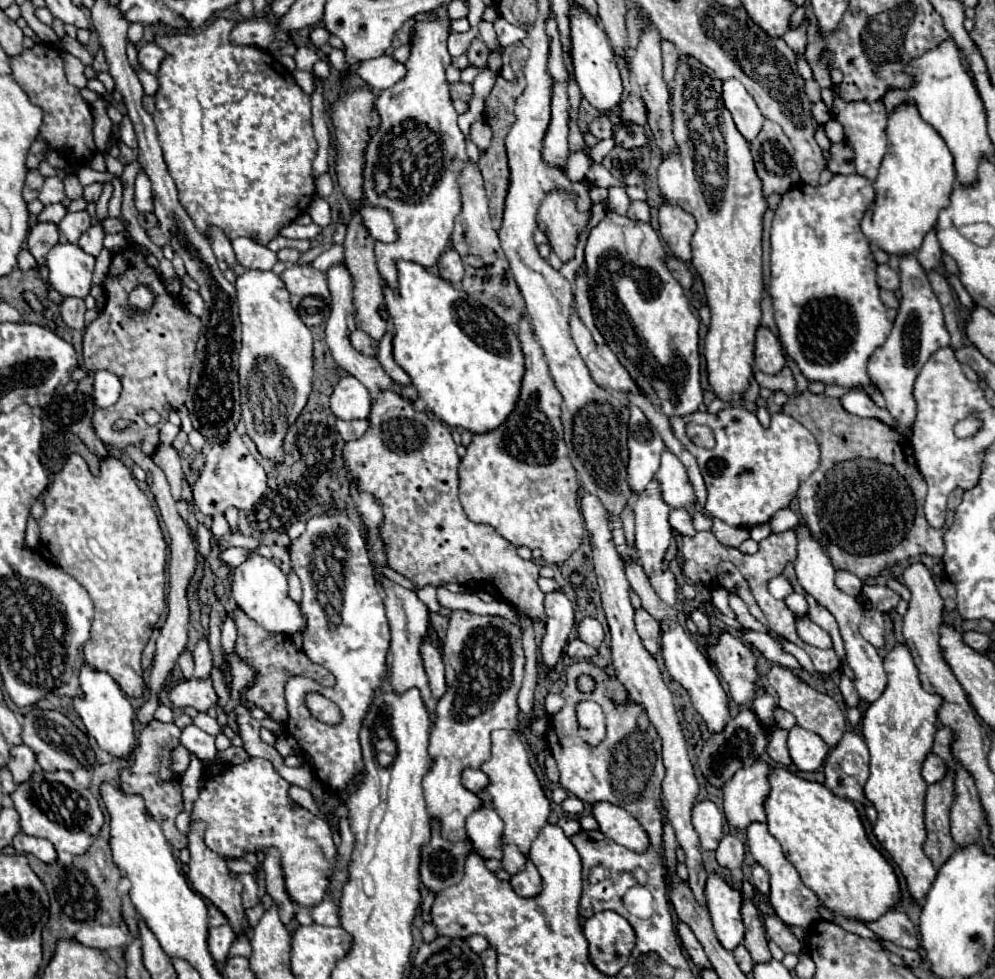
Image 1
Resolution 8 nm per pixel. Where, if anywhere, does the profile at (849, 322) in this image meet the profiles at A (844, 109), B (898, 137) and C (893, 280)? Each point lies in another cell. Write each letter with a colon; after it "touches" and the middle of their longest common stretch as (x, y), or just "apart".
A: touches (864, 177)
B: touches (865, 212)
C: touches (876, 277)

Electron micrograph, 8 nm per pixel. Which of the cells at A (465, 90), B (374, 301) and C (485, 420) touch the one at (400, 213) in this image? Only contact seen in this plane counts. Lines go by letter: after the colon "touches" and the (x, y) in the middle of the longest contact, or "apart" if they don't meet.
A: touches (450, 93)
B: touches (376, 262)
C: touches (396, 271)

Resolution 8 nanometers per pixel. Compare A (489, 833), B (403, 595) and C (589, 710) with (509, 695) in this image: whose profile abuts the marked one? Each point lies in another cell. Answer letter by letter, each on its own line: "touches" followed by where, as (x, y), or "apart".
A: touches (468, 817)
B: touches (435, 709)
C: apart

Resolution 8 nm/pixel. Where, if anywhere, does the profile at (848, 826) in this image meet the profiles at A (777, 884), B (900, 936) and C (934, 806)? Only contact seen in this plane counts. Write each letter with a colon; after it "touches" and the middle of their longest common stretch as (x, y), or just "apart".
A: touches (791, 864)
B: touches (879, 917)
C: apart

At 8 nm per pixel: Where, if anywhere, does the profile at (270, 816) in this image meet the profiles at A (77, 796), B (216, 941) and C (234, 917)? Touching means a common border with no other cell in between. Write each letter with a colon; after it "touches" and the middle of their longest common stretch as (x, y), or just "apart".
A: apart
B: apart
C: touches (204, 841)

